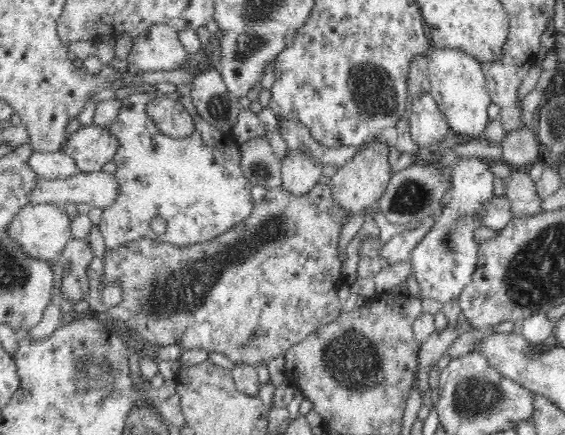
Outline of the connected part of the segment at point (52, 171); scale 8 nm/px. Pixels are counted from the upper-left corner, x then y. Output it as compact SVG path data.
M32 151L28 164L39 178L63 180L78 172L78 166L65 151L40 152Z

